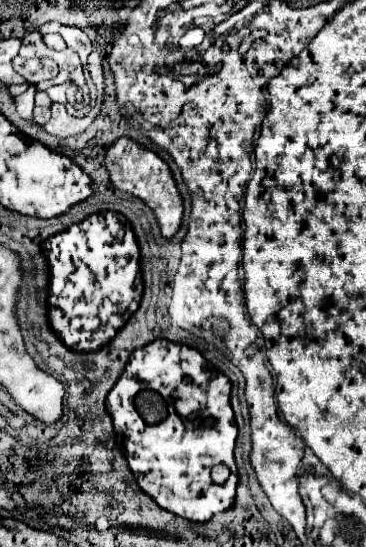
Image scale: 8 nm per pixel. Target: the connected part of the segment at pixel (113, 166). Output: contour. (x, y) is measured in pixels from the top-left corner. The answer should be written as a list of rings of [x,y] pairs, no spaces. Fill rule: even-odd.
[[[121,136],[107,150],[105,166],[109,170],[111,182],[119,190],[131,192],[133,196],[139,196],[143,202],[149,204],[149,208],[155,212],[155,216],[159,220],[159,226],[161,226],[161,232],[165,238],[171,238],[177,234],[177,230],[181,228],[181,220],[183,220],[183,198],[177,190],[173,172],[169,170],[167,162],[161,156],[157,156],[149,148],[139,146],[133,138]]]

